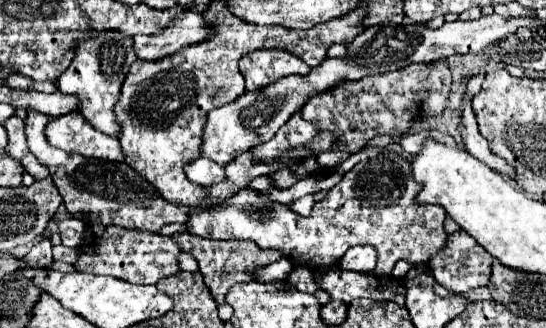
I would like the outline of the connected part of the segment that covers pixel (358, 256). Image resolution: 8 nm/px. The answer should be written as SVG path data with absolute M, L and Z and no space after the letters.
M354 246L342 256L342 268L354 272L372 272L376 266L376 250L372 246Z

